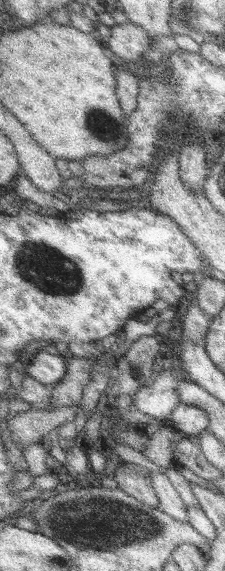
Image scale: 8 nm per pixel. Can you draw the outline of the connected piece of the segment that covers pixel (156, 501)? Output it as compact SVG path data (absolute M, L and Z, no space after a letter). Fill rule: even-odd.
M123 465L116 471L114 479L120 488L138 501L143 501L155 508L161 507L161 499L153 484L152 475Z

